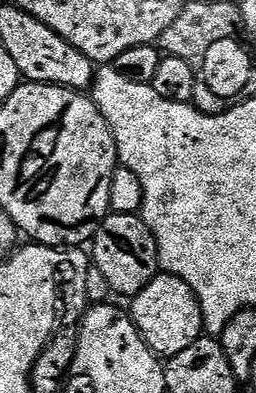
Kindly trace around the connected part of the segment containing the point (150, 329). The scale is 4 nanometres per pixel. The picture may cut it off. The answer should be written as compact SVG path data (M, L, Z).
M164 272L158 273L157 278L151 280L151 284L147 284L147 288L143 288L143 292L139 292L132 302L131 317L137 325L137 331L153 353L162 359L174 358L183 352L183 348L191 348L191 344L202 337L201 309L197 297L183 280Z

